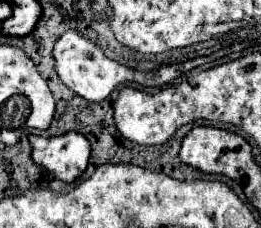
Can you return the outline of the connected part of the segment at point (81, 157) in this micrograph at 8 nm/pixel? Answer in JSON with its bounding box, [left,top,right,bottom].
[30,133,90,183]

